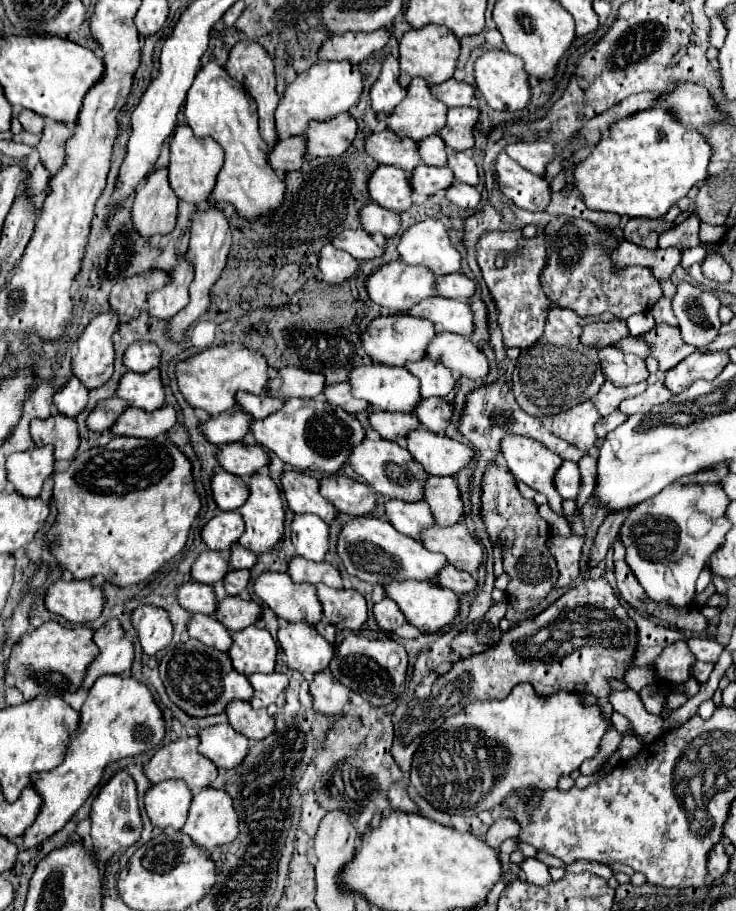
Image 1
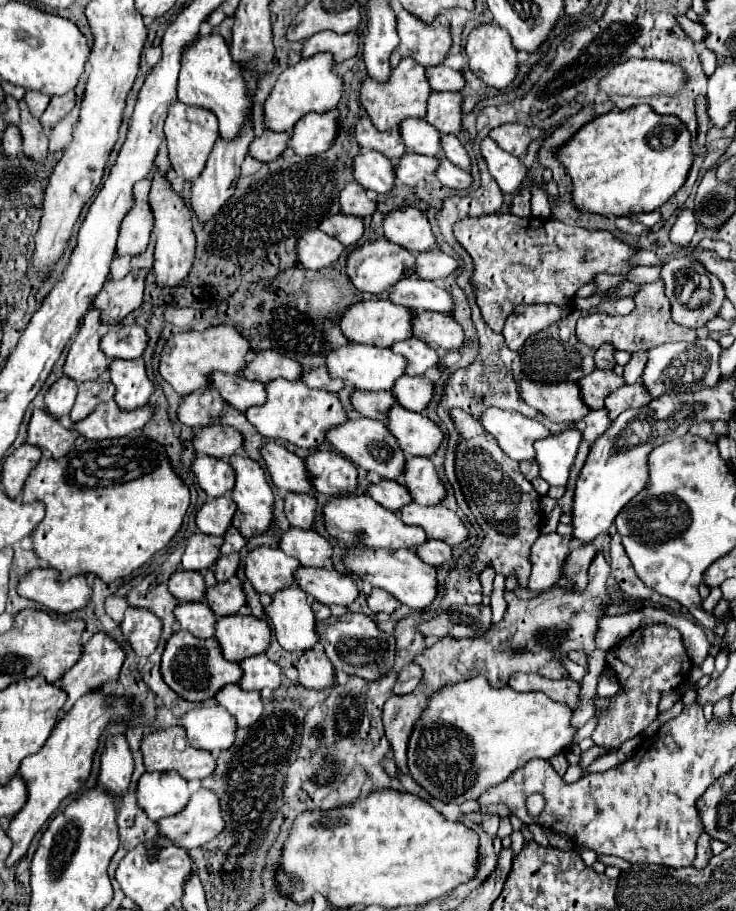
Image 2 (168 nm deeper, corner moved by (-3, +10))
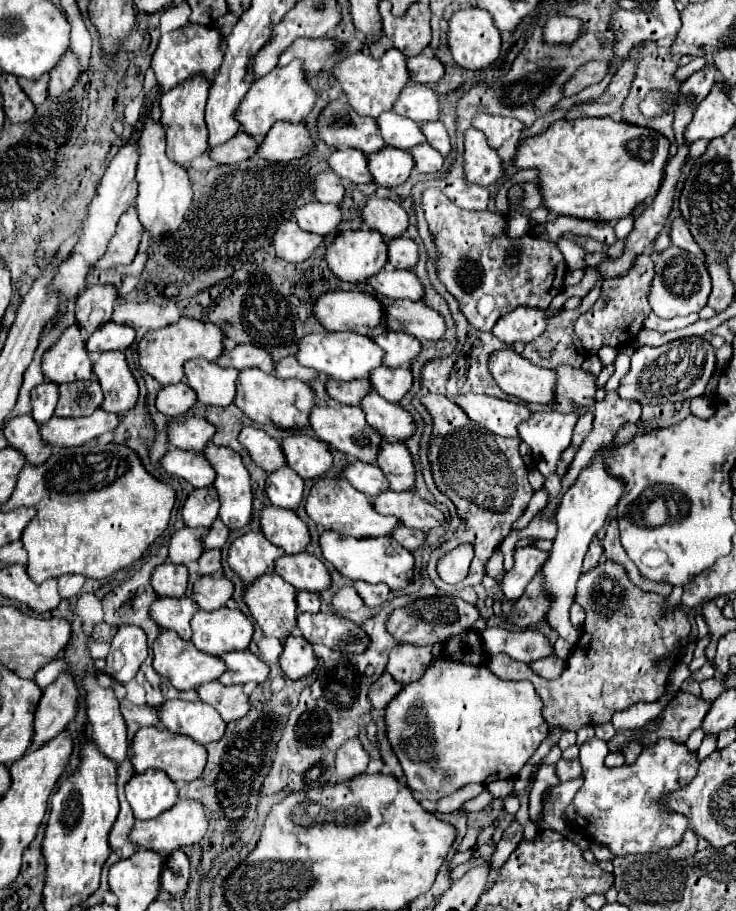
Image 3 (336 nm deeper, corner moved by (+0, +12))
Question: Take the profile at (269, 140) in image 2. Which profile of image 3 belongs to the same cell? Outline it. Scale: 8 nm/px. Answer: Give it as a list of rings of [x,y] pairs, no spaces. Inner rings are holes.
[[[240,132],[236,134],[236,138],[232,138],[232,142],[224,146],[216,146],[216,150],[212,150],[212,154],[208,156],[218,164],[236,164],[252,158],[258,152],[258,148],[260,148],[260,142],[254,136]]]

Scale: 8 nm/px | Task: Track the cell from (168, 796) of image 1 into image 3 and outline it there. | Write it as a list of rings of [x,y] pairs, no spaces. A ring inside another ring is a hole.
[[[146,770],[144,774],[134,774],[126,784],[126,800],[130,802],[136,820],[150,820],[164,810],[170,810],[178,802],[178,788],[162,770]]]

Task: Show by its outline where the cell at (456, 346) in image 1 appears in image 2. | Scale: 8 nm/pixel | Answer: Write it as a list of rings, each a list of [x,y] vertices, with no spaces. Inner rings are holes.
[[[415,312],[411,326],[413,336],[427,342],[431,348],[457,350],[463,344],[463,328],[449,314]]]

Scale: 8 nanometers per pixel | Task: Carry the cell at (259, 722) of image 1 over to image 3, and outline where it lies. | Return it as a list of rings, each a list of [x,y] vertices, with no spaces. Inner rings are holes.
[[[208,682],[198,688],[202,702],[214,706],[226,722],[240,720],[250,710],[250,700],[242,686],[222,686],[220,682]]]

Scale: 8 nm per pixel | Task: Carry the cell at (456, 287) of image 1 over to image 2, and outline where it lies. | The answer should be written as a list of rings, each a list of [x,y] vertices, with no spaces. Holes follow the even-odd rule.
[[[441,250],[415,254],[415,260],[419,260],[419,264],[415,264],[415,276],[425,280],[443,280],[457,268],[457,262]]]

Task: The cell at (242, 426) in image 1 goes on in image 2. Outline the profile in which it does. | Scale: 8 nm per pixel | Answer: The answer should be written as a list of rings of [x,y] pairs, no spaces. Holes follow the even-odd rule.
[[[199,388],[199,392],[191,392],[185,396],[177,408],[177,418],[185,426],[195,430],[211,424],[211,416],[221,416],[225,402],[215,388]]]

